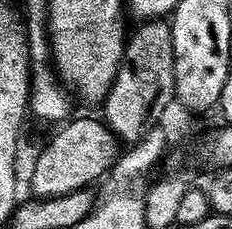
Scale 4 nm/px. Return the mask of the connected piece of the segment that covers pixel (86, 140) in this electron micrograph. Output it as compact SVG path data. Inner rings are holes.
M100 117L77 118L66 121L53 134L53 139L42 148L33 162L29 186L38 198L67 196L67 192L92 187L100 174L112 168L119 158L119 139ZM74 121L74 122L73 122ZM62 129L62 130L61 130Z

